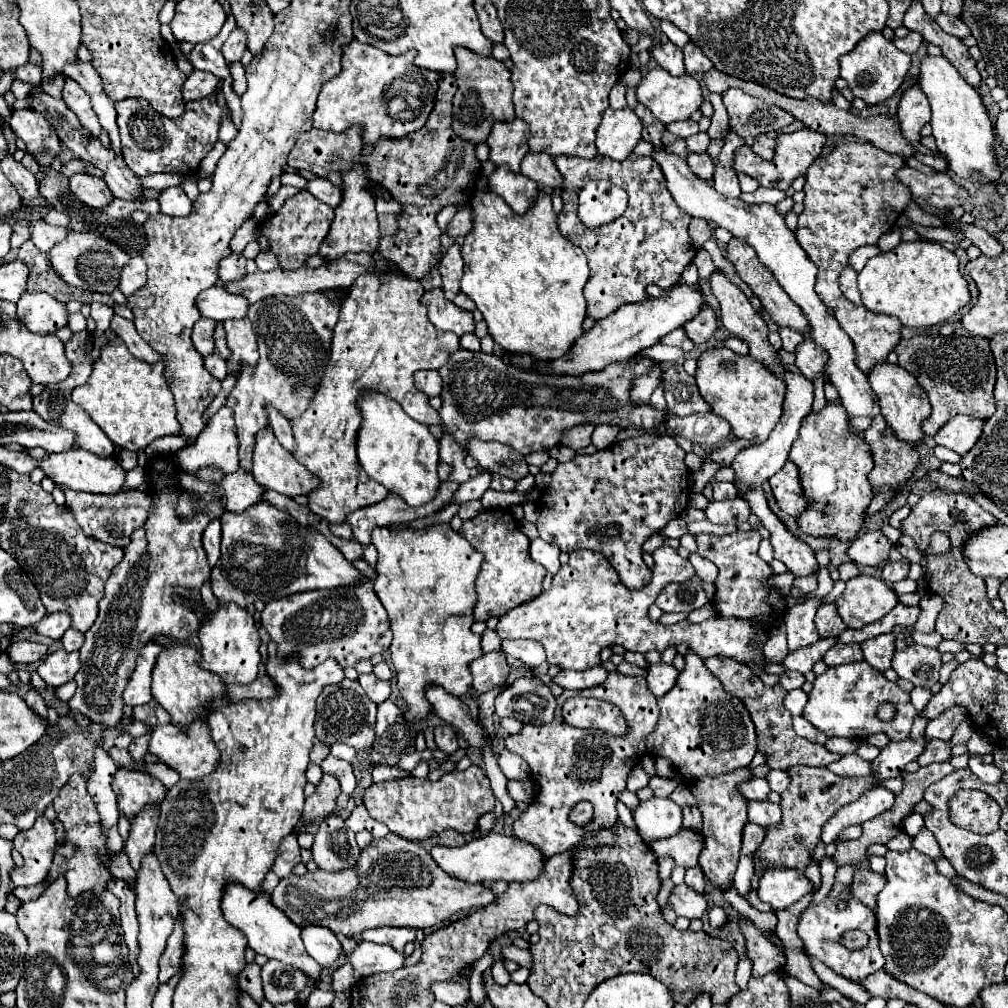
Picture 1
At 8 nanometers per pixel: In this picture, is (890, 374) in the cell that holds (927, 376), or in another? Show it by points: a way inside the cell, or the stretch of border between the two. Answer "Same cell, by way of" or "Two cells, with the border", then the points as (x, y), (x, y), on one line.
Two cells, with the border (898, 364), (911, 373), (911, 375), (914, 375), (919, 385), (922, 385), (923, 389), (927, 392), (932, 411), (931, 415), (921, 423), (924, 436)

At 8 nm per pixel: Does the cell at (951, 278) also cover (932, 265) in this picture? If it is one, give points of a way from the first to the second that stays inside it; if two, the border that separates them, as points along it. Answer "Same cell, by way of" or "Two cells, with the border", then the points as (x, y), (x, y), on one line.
Same cell, by way of (941, 273)

